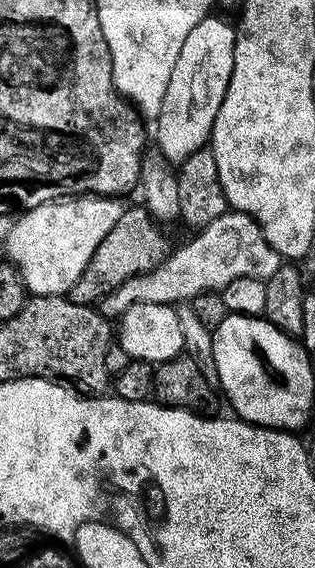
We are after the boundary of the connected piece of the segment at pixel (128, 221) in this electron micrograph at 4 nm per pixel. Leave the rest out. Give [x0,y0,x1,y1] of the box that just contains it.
[69,207,169,305]

